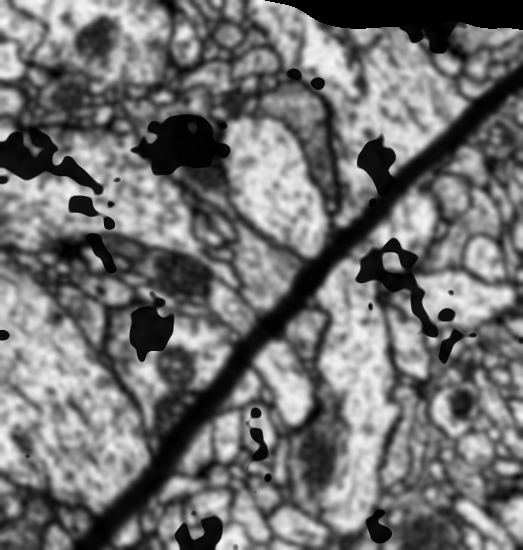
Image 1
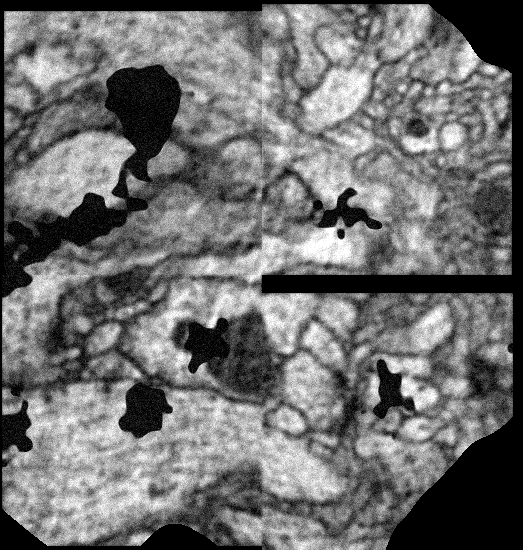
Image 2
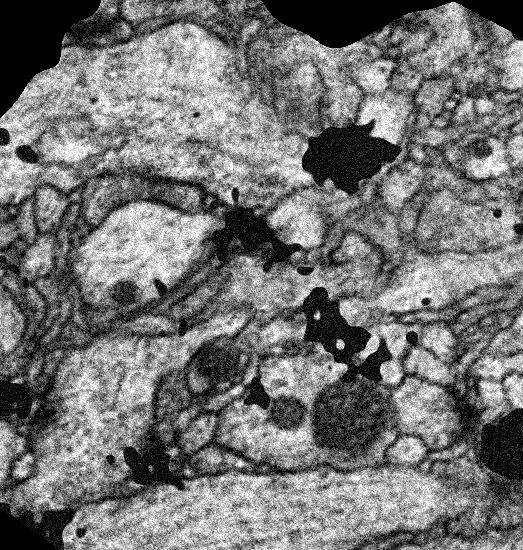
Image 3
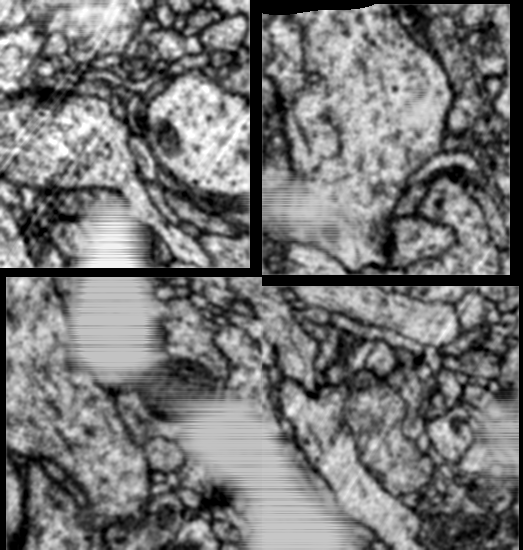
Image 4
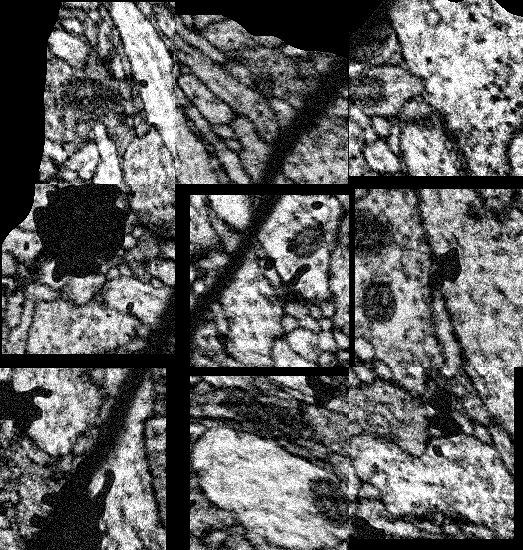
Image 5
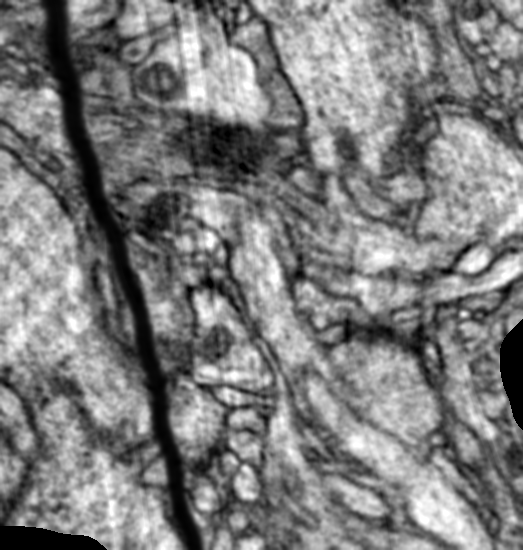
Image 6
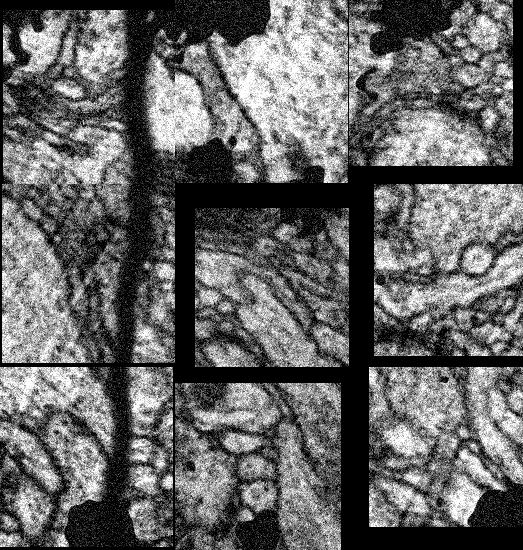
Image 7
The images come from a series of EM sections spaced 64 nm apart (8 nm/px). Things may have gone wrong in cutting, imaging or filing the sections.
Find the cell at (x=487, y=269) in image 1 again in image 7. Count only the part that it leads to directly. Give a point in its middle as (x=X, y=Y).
(x=477, y=260)

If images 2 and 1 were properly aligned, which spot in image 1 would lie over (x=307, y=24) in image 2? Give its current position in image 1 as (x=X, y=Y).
(x=476, y=226)

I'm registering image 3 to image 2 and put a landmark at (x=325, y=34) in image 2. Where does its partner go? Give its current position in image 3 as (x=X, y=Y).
(x=352, y=62)

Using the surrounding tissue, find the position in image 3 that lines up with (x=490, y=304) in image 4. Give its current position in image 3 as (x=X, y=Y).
(x=377, y=64)

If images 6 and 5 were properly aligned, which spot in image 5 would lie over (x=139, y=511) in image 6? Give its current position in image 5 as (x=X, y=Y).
(x=421, y=52)

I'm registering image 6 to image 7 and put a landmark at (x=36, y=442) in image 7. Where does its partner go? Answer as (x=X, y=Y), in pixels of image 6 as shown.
(x=15, y=398)

